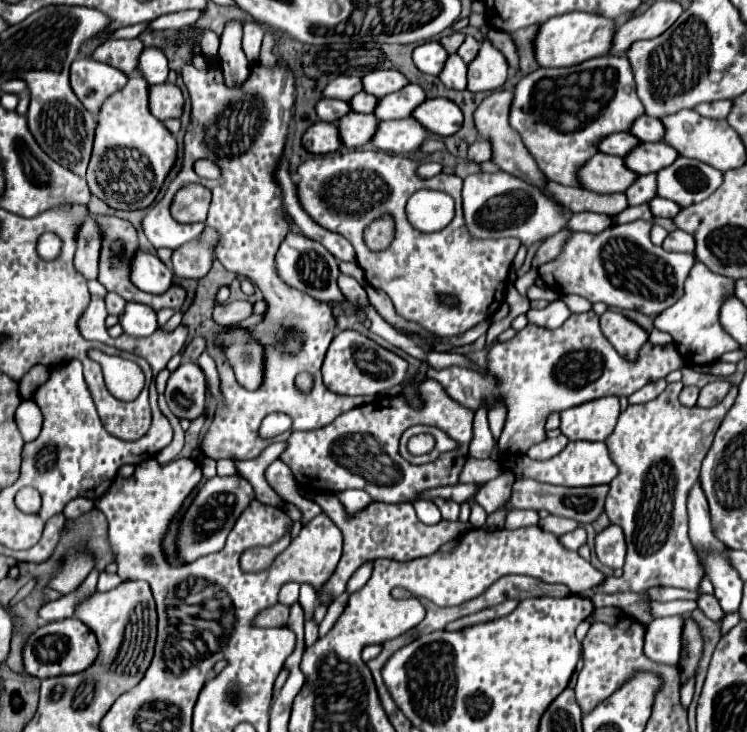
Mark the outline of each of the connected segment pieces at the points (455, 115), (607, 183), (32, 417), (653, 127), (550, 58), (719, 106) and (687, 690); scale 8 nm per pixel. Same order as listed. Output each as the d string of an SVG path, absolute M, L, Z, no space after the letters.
M447 98L425 100L413 110L413 118L417 118L417 122L421 122L427 132L437 136L451 136L463 124L461 110Z
M597 152L591 156L579 170L579 186L597 194L611 194L611 192L625 192L635 180L637 174L625 168L623 158L609 156Z
M25 400L17 408L17 426L23 434L23 440L31 442L33 438L37 438L41 432L41 424L43 424L41 410L37 408L37 404L33 400Z
M643 114L633 122L633 128L629 132L633 136L637 136L641 142L659 142L663 138L665 128L657 118L651 118L651 116Z
M569 12L561 16L553 16L545 24L539 26L539 32L535 34L533 40L533 50L535 50L535 62L543 68L561 68L561 66L571 66L571 64L581 64L589 58L603 56L609 52L611 42L613 42L613 20L597 16L597 14L587 14L587 12Z
M719 100L719 102L713 102L713 104L699 104L699 108L697 108L697 112L701 114L701 116L705 116L705 118L717 118L717 120L723 120L723 118L727 118L727 114L729 114L729 110L731 110L731 100L727 102L727 100Z
M689 678L689 680L685 680L685 684L681 686L681 702L683 702L683 706L689 706L689 704L691 704L693 694L695 694L695 678Z

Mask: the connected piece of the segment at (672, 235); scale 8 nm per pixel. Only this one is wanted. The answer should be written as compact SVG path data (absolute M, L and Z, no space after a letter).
M683 230L669 232L669 236L661 244L667 252L695 252L695 238Z

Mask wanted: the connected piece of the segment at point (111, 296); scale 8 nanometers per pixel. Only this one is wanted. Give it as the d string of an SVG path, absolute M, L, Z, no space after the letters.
M107 292L107 296L105 296L105 304L107 304L109 314L119 316L119 314L121 314L121 306L125 304L125 300L123 300L119 294L115 294L115 292Z

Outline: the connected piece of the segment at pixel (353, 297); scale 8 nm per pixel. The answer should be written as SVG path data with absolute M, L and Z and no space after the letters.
M341 274L337 284L339 284L341 292L345 292L345 300L347 300L347 302L351 302L353 306L357 306L357 308L363 308L363 306L367 304L367 294L365 294L363 286L361 286L357 280L353 280L351 276L345 276L345 274Z

